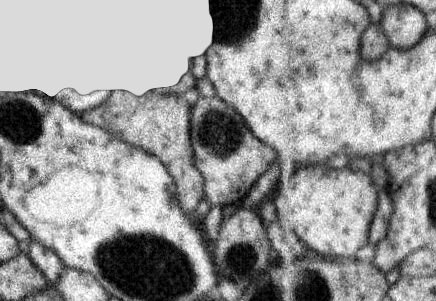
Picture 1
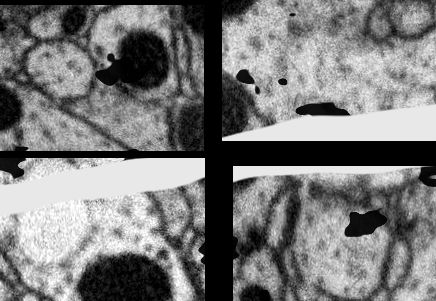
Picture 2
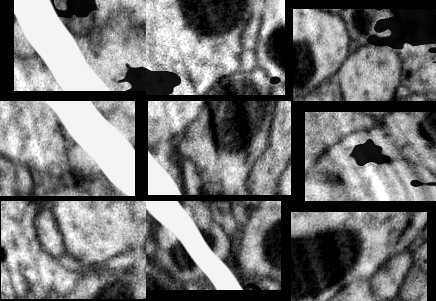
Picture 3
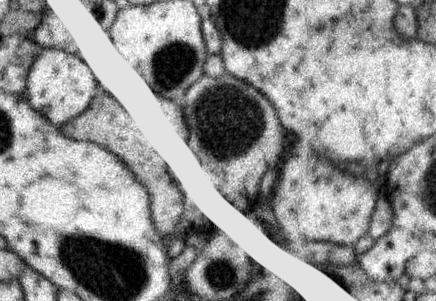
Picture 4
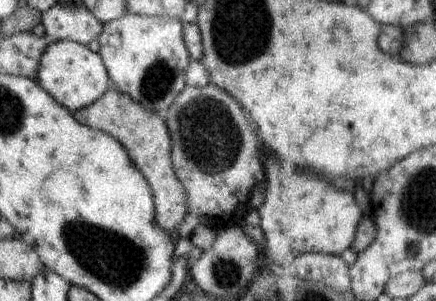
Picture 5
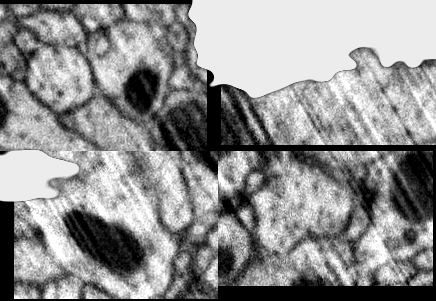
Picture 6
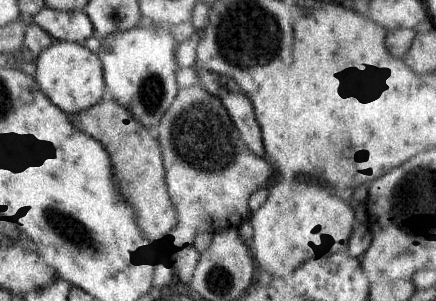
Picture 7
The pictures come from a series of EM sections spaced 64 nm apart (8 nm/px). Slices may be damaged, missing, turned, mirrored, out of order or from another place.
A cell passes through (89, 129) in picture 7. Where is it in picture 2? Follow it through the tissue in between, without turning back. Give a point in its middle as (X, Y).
(143, 130)

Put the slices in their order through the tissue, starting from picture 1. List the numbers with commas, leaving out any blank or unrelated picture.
1, 2, 3, 4, 5, 6, 7

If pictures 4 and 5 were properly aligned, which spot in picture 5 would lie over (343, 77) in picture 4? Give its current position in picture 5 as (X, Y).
(323, 94)

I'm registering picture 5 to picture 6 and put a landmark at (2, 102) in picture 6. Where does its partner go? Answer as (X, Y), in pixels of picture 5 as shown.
(14, 98)

